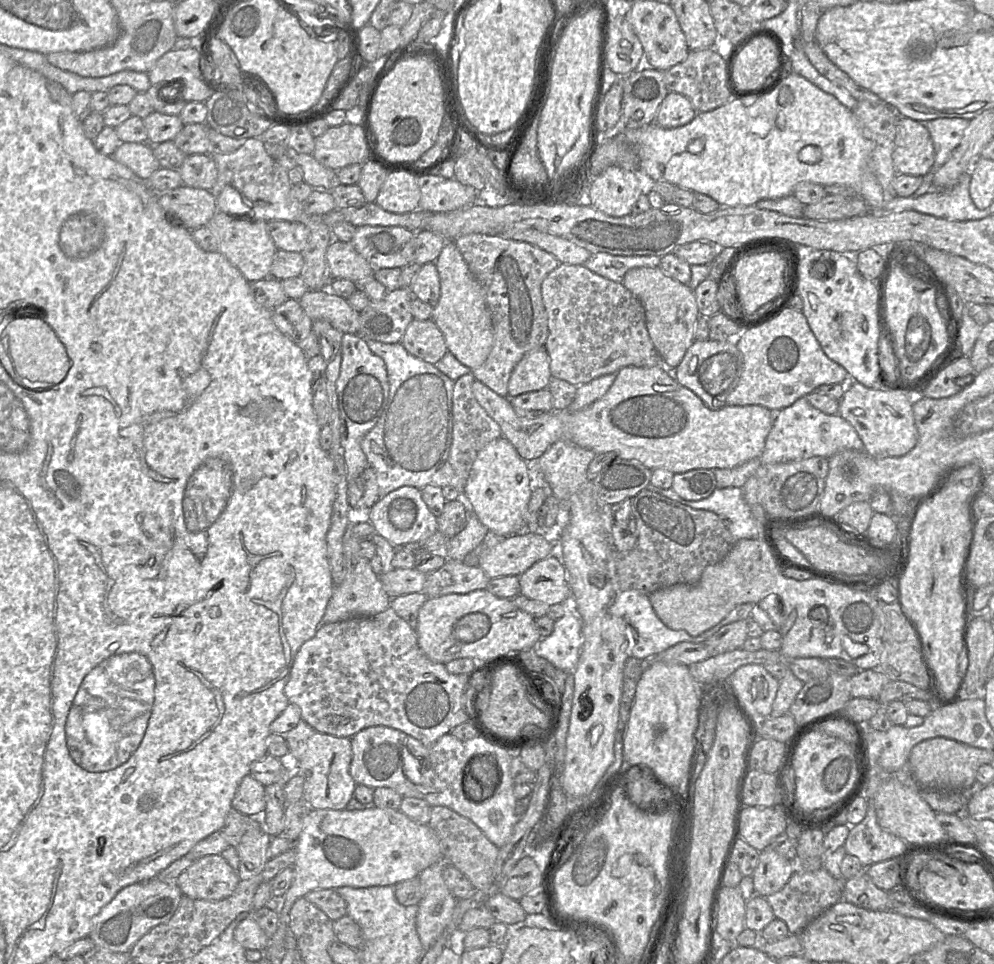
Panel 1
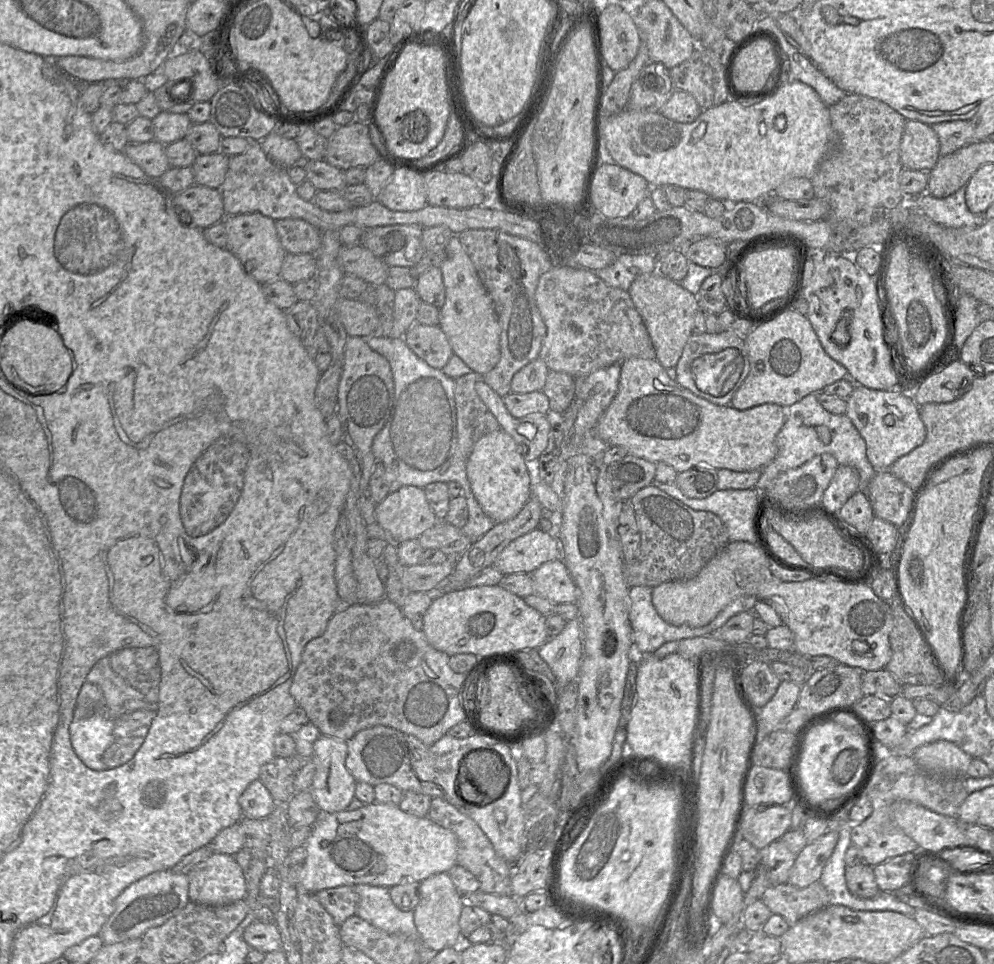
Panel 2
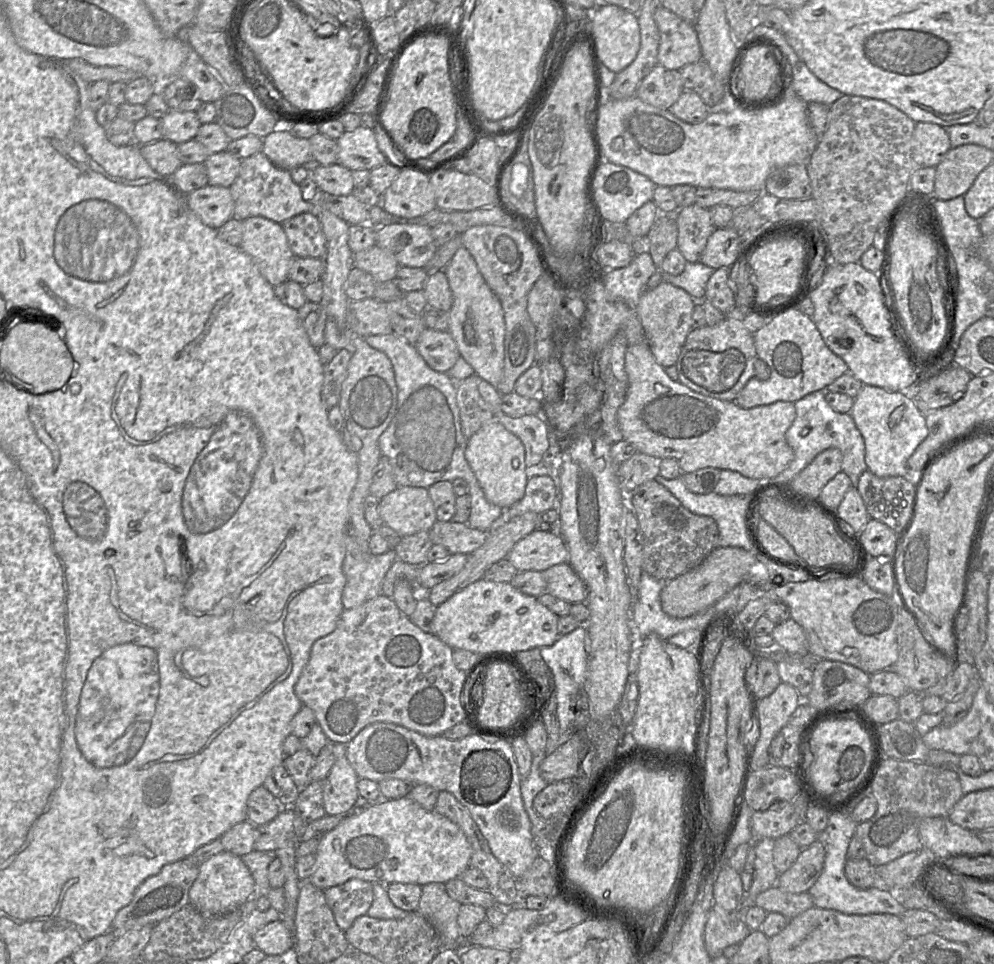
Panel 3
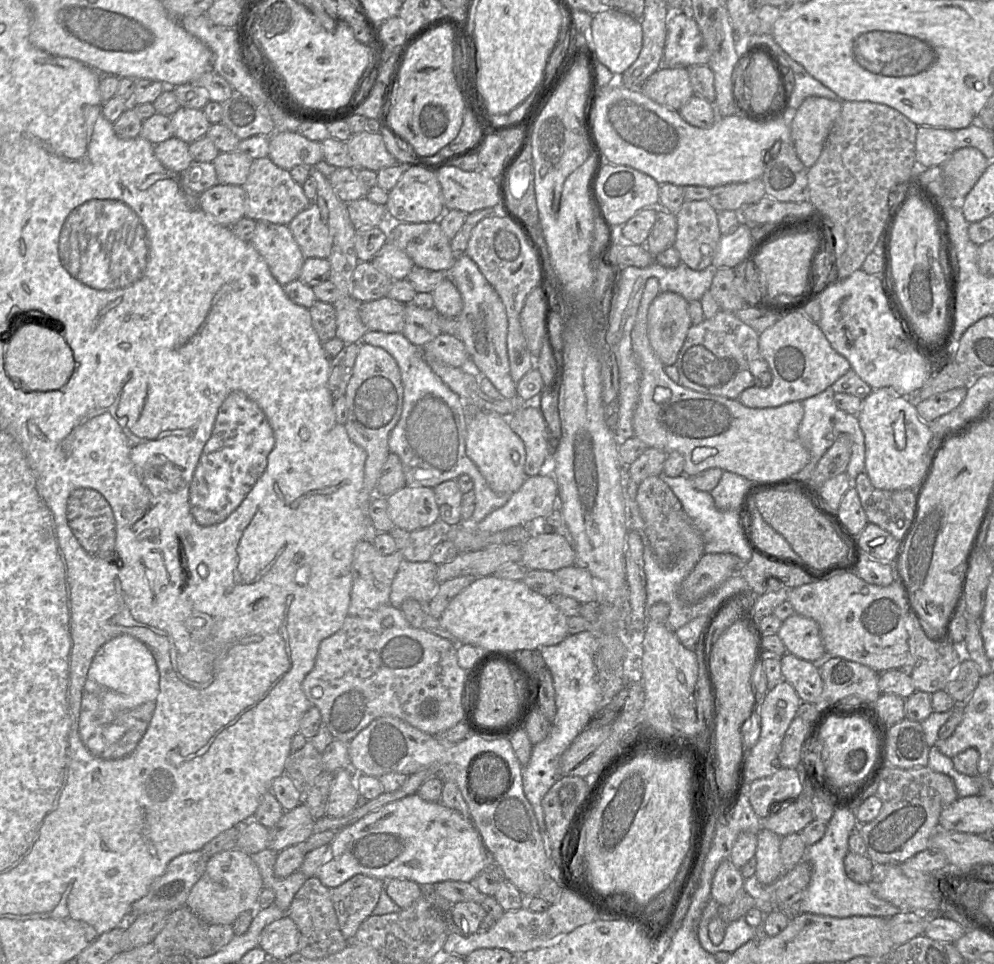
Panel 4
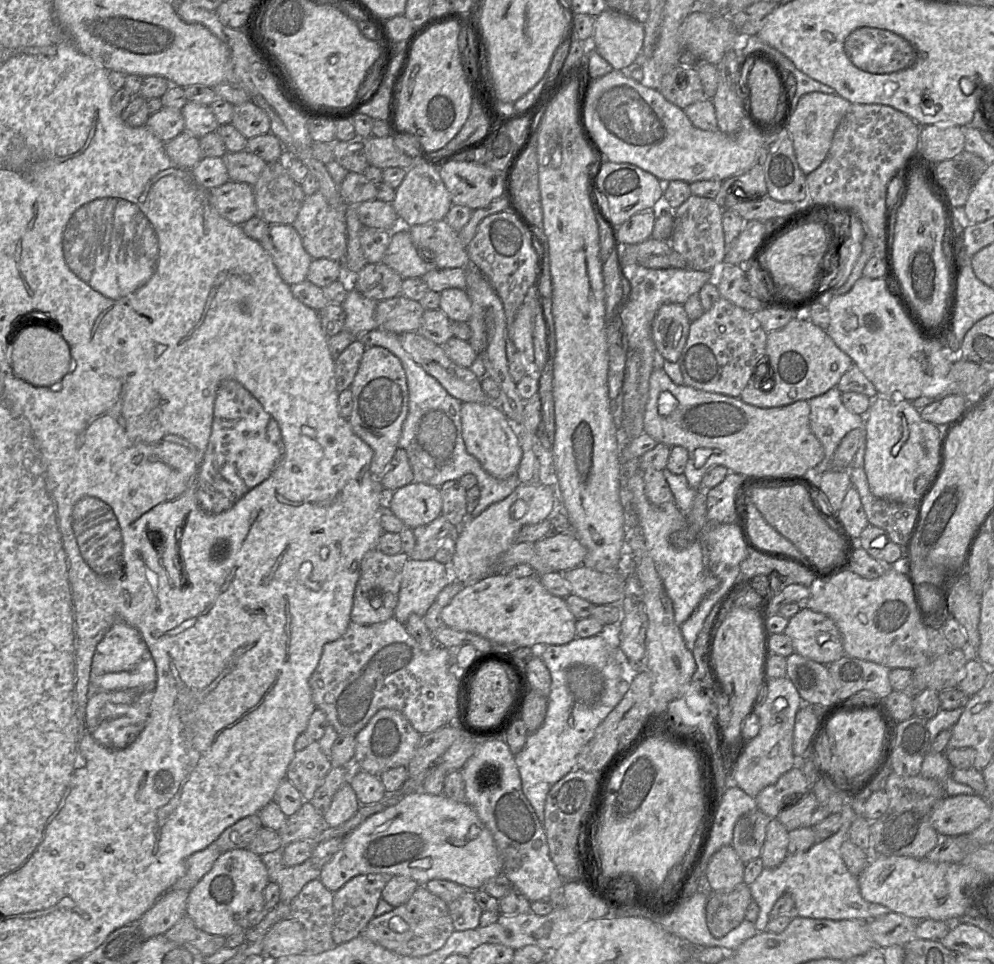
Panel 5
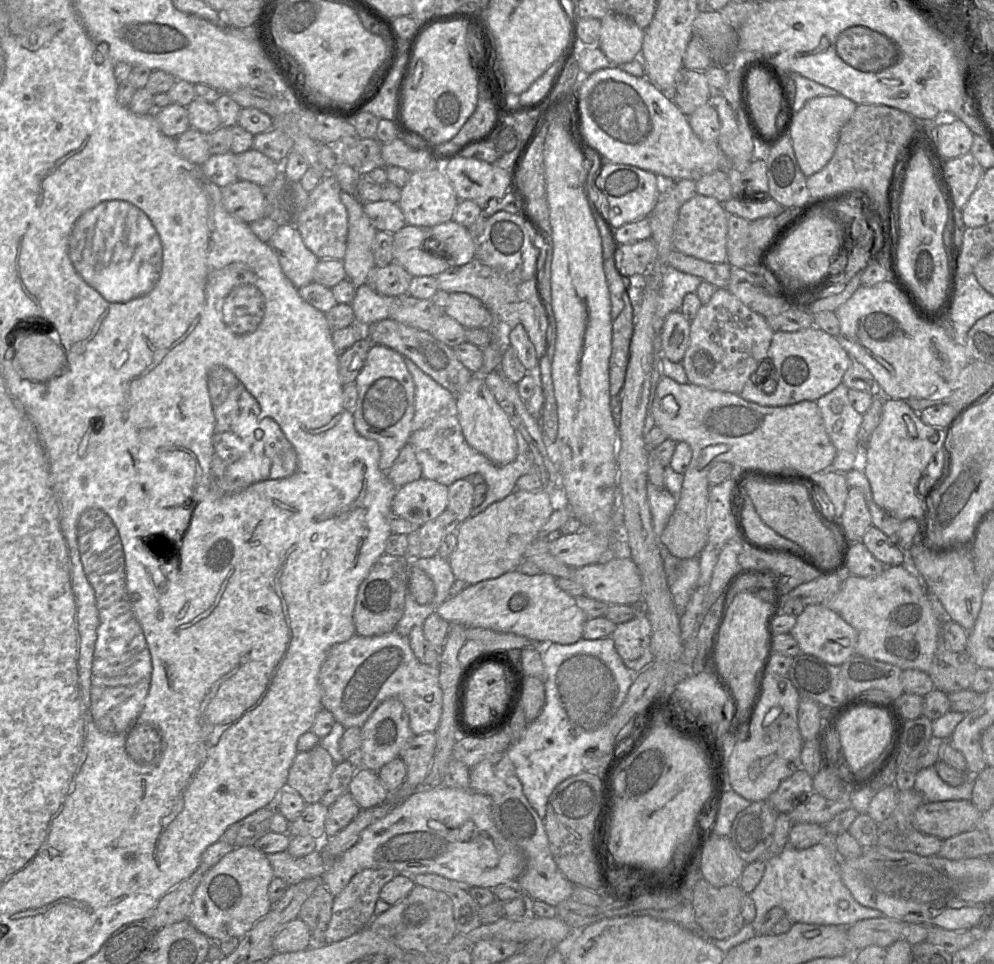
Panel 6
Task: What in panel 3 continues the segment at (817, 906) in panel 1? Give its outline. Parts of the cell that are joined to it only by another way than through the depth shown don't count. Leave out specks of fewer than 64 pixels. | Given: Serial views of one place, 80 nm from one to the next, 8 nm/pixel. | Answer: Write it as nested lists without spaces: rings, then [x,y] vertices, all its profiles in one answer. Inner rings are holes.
[[[773,886],[760,893],[754,903],[767,913],[780,913],[788,920],[814,907],[812,896],[806,892],[794,894]]]

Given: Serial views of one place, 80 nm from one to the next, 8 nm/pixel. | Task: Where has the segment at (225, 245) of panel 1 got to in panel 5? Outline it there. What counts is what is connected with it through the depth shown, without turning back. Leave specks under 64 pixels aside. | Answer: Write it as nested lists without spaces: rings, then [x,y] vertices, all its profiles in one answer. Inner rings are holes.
[[[270,225],[259,242],[271,256],[284,282],[293,285],[307,280],[313,258],[304,249],[301,238],[292,225]]]

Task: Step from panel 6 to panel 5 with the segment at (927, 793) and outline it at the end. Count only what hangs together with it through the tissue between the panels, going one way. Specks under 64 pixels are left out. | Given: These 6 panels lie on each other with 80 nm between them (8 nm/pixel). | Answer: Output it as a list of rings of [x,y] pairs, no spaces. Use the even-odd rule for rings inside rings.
[[[928,752],[923,760],[920,775],[939,781],[946,796],[975,794],[970,786],[953,780],[951,769],[952,766],[945,753]]]

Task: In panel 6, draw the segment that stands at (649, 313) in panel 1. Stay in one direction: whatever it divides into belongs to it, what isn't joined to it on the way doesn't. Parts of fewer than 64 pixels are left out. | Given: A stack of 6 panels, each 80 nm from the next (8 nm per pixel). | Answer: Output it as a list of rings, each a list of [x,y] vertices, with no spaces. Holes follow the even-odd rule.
[[[680,311],[669,313],[660,332],[663,355],[673,363],[681,363],[690,341],[690,322]]]

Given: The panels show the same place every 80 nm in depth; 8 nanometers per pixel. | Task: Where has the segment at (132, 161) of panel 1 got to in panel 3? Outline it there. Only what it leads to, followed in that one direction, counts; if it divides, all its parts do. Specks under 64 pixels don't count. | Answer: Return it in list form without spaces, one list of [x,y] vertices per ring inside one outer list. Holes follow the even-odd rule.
[[[167,139],[140,145],[140,152],[151,168],[163,177],[170,177],[182,165],[177,144]]]

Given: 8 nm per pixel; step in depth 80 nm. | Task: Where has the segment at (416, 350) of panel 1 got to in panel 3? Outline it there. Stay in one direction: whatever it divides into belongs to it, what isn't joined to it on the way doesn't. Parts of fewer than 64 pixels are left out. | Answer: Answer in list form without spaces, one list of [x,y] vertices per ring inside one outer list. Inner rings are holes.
[[[426,328],[413,345],[426,363],[441,373],[447,373],[461,356],[448,332]]]

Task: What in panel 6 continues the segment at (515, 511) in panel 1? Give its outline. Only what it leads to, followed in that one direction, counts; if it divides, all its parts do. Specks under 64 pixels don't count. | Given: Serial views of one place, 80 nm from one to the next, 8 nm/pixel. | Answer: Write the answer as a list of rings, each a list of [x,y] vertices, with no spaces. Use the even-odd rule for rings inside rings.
[[[472,376],[456,396],[458,419],[468,445],[498,466],[506,465],[517,456],[514,429],[501,405],[485,384],[484,376]]]

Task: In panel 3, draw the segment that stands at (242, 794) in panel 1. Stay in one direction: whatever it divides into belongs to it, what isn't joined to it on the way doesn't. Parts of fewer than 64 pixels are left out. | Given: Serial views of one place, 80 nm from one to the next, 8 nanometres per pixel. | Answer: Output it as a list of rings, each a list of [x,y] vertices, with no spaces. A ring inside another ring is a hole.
[[[264,785],[254,789],[248,796],[247,821],[255,826],[272,821],[281,810],[282,806]]]

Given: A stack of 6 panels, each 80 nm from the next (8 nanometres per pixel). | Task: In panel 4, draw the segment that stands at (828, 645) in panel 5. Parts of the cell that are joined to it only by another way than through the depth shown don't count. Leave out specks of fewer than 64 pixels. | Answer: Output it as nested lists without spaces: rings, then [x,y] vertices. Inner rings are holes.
[[[794,613],[782,622],[777,635],[788,653],[812,663],[827,657],[816,621]]]

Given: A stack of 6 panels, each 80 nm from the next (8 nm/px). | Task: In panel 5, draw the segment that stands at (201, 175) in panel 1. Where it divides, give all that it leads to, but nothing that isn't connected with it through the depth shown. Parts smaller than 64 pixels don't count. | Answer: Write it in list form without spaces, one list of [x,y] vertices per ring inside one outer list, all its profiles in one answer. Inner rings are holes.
[[[226,152],[221,157],[228,171],[229,180],[244,182],[253,186],[258,180],[266,162],[259,156],[247,152]]]

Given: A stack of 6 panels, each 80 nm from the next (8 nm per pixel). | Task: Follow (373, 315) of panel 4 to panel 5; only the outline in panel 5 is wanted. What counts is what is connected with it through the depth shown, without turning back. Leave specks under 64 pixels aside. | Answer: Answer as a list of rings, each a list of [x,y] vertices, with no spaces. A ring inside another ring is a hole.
[[[398,295],[377,302],[374,317],[377,329],[403,334],[418,330],[424,311],[418,301]]]

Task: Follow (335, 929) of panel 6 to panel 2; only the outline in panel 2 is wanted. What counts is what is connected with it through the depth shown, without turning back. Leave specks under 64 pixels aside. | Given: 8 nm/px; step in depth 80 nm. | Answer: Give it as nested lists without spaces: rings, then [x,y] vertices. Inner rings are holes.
[[[352,885],[323,889],[314,893],[317,900],[340,926],[347,918],[356,915],[359,896]]]

